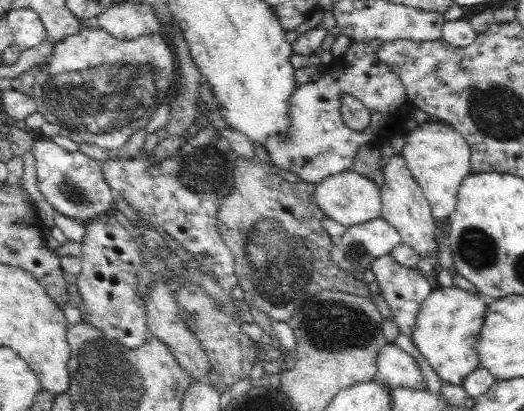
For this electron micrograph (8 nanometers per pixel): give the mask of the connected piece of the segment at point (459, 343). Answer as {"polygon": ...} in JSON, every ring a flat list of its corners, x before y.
{"polygon":[[453,285,449,287,441,286,433,290,421,304,418,318,416,318,413,326,411,340,442,381,454,384,454,386,461,386,464,378,479,366,477,340,488,307,489,305,478,296,478,292,466,292,466,290,456,288]]}

